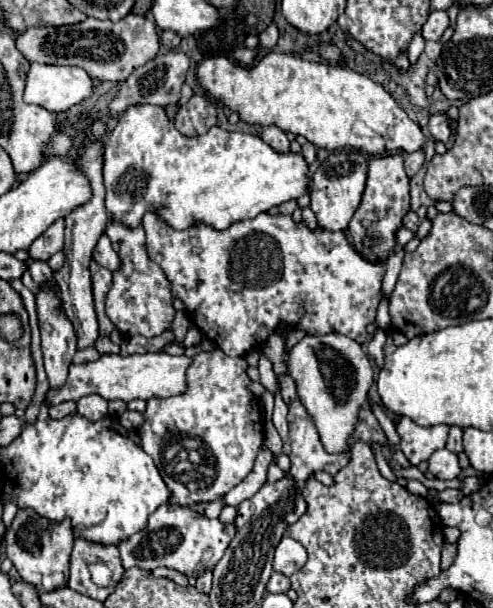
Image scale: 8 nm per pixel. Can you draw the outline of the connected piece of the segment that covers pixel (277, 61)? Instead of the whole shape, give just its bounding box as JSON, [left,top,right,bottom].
[196,53,424,155]

